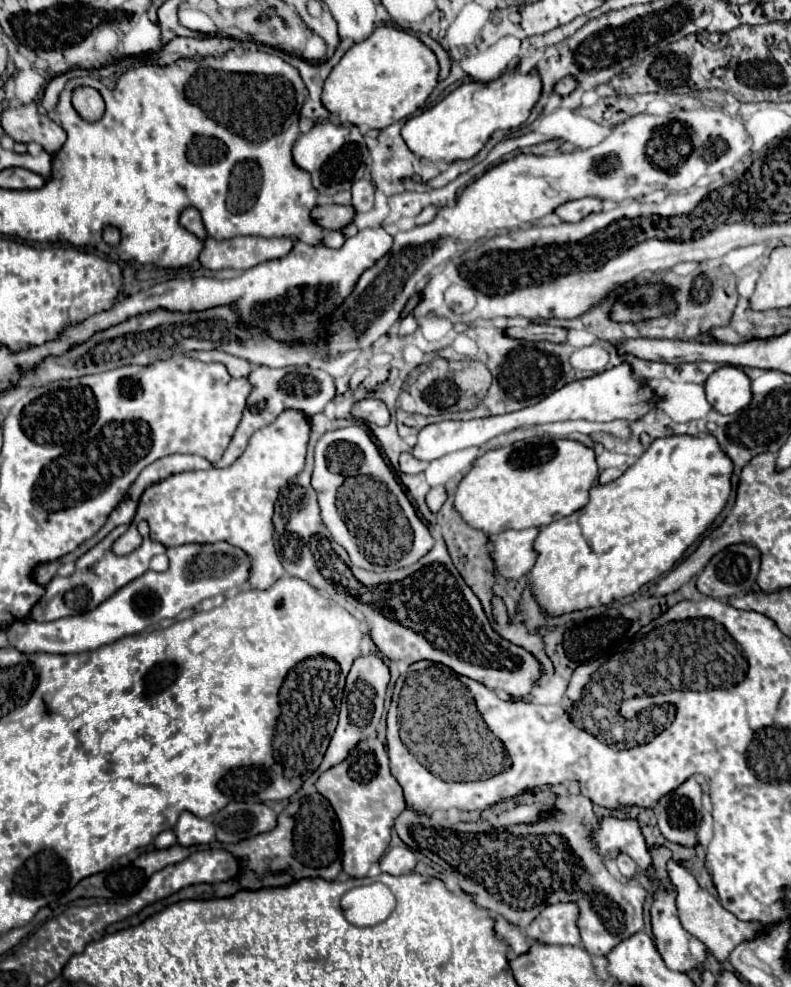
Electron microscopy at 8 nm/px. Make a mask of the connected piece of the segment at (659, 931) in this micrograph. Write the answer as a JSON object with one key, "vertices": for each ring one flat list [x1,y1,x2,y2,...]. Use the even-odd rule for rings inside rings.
{"vertices":[[660,885,653,894,653,900,650,909,650,918,652,932,654,939,656,939,654,943,656,943,658,953,664,959,666,967,668,969,674,969,674,971,692,971,692,969,698,969,706,961,706,957,708,957,708,947,700,939,696,939,694,935,690,935,680,925,678,909,676,909,676,891,674,891,674,887,672,889,666,889,664,885]]}

